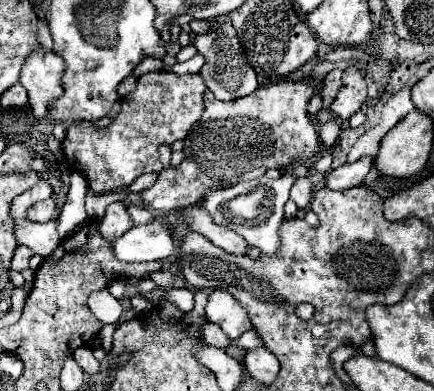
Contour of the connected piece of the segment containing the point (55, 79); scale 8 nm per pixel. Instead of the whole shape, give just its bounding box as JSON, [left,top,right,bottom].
[21,48,65,118]

